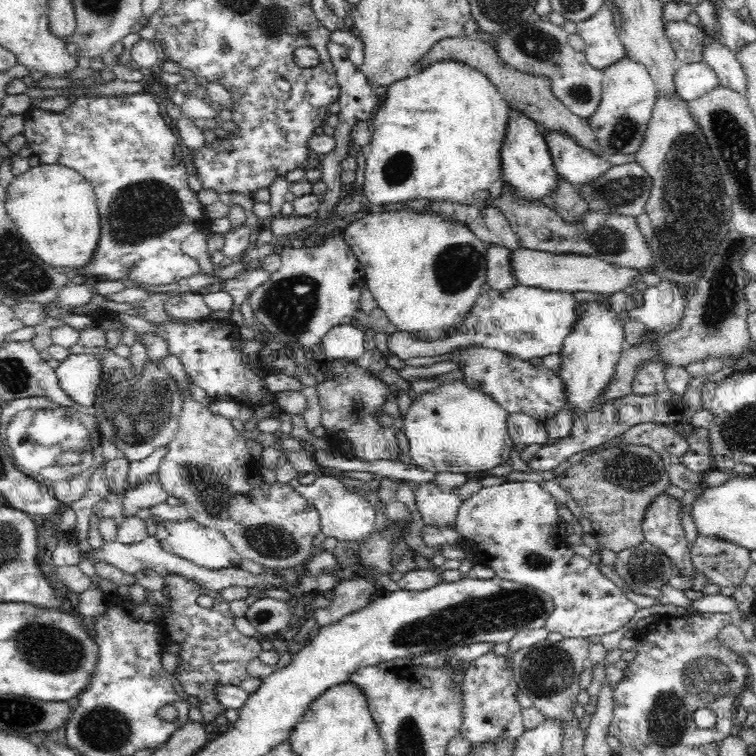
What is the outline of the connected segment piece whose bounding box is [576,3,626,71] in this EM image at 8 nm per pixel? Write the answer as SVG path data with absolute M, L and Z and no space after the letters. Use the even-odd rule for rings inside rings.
M605 3L605 6L598 10L593 18L577 24L576 34L580 35L586 45L583 49L585 57L589 65L596 70L603 71L604 68L616 64L620 58L626 56L625 48L620 41L618 30L613 22L612 13L615 12L615 10L616 9L612 5Z

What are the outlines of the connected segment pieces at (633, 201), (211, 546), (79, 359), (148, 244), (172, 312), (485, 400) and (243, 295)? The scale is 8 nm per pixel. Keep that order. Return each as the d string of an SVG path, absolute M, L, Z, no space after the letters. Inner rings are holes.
M636 161L611 167L588 184L575 185L575 189L589 204L589 210L599 210L604 214L621 214L622 216L640 216L645 212L653 182L652 177Z
M192 519L185 522L157 521L155 537L162 549L206 569L228 569L240 564L241 556L233 549L224 534L218 530L208 529Z
M74 352L55 368L60 388L75 402L77 409L93 409L101 368L99 356Z
M124 94L124 96L96 96L87 99L79 99L71 106L68 106L64 112L51 112L50 110L28 109L22 116L25 121L23 135L26 138L25 147L29 148L34 157L39 157L39 163L42 164L60 164L67 166L72 170L76 170L93 186L98 210L100 211L100 232L101 238L97 245L92 258L88 264L74 268L70 275L72 281L82 282L84 276L91 276L91 279L99 281L102 285L108 287L108 280L110 280L110 287L123 284L140 284L144 285L160 285L172 284L181 278L188 278L194 274L200 274L201 268L197 260L192 259L186 253L182 252L181 243L192 234L196 229L210 229L211 219L204 213L204 206L198 201L197 193L189 189L189 175L186 173L186 164L182 161L182 146L180 146L179 137L174 134L172 129L166 124L164 116L160 113L160 104L155 99L155 95L150 94Z
M184 292L169 297L164 303L168 316L178 320L198 320L209 317L210 309L204 302L202 292Z
M464 379L447 380L412 400L403 427L410 444L409 456L420 469L435 474L492 470L510 461L515 446L508 434L508 414L494 398L468 385Z
M257 265L250 270L236 273L233 278L222 281L224 291L233 296L233 303L240 307L245 302L249 293L256 290L263 282L270 278L270 273L261 266Z

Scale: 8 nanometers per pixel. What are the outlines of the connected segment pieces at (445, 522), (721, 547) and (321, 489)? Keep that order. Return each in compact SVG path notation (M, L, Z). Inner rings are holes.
M430 482L416 486L413 491L425 525L452 527L457 522L461 501L453 490L443 491L436 482Z
M698 533L691 548L694 570L704 574L711 584L719 587L742 585L753 563L750 549L734 542L706 537Z
M319 474L312 484L294 486L294 491L298 492L312 507L316 507L316 511L320 515L322 534L332 536L340 542L342 540L358 542L358 540L364 540L370 535L370 532L375 530L375 509L360 494L349 492L341 479L342 477Z

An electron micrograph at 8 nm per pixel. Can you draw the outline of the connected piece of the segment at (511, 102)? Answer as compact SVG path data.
M444 38L436 42L428 50L428 54L424 54L418 62L416 62L417 70L424 70L436 62L444 62L444 60L453 60L454 62L463 62L472 68L486 75L496 86L496 89L502 94L504 101L508 104L509 109L523 112L528 118L537 122L543 129L548 131L564 131L568 135L572 135L584 149L594 151L596 154L604 155L605 150L599 146L595 132L589 125L589 120L580 118L577 114L570 110L552 93L550 78L542 76L534 76L516 70L506 61L500 58L500 55L486 42L482 40L470 40L470 38Z

